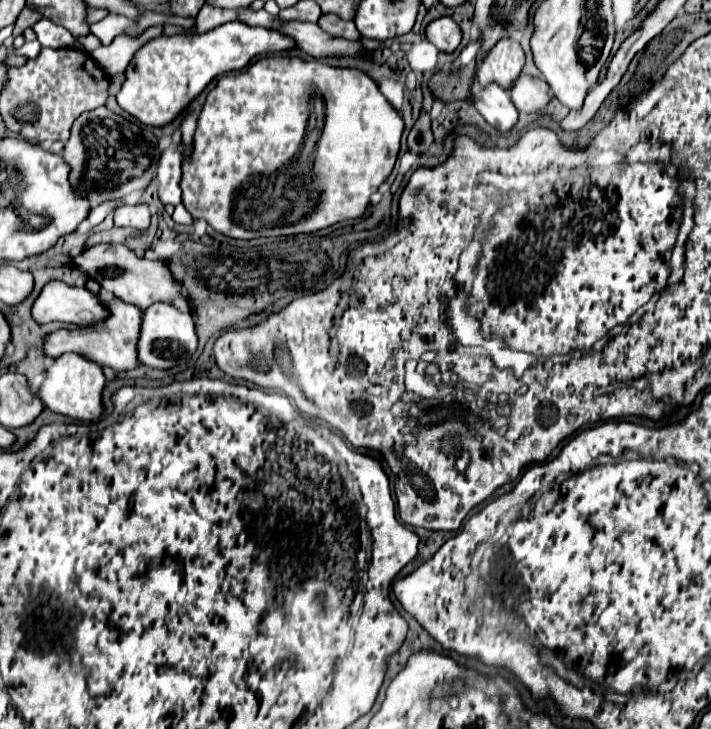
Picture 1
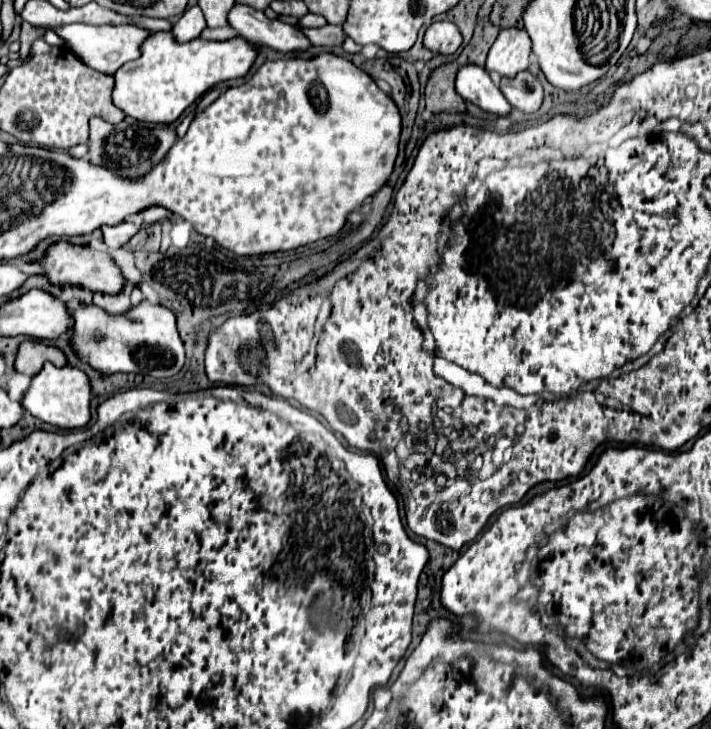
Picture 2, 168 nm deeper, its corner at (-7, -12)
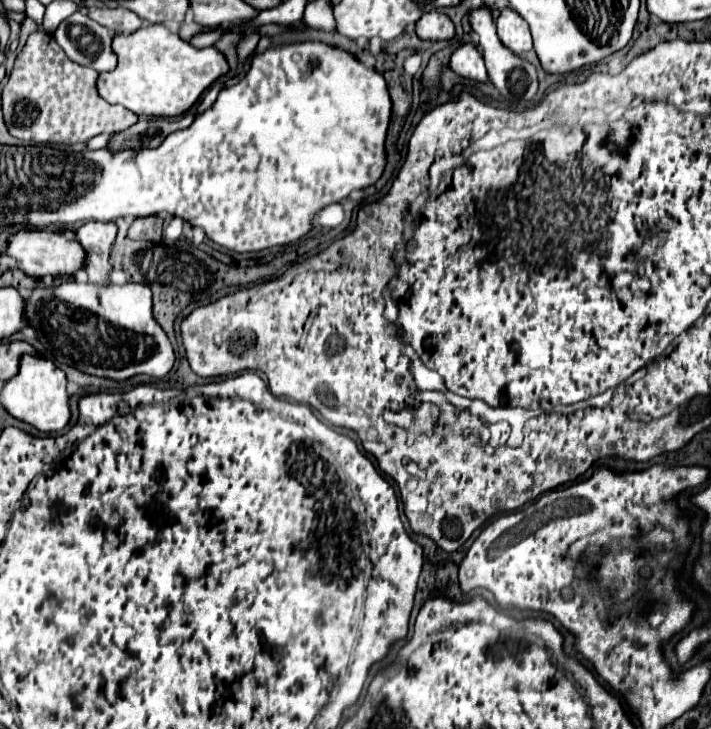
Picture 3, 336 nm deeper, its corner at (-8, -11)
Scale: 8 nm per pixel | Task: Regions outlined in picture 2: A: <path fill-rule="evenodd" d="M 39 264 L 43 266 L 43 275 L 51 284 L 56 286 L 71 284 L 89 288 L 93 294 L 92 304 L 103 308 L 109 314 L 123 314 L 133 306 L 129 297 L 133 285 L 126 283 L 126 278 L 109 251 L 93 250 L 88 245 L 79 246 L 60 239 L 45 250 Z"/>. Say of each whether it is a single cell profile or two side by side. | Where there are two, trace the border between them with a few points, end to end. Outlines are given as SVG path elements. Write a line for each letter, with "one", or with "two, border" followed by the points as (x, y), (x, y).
A: two, border (126, 283), (116, 293), (99, 291), (92, 293)

